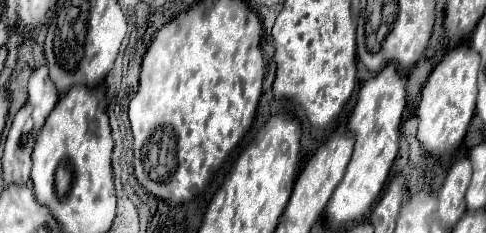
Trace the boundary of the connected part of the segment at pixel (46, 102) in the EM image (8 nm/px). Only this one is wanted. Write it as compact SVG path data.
M43 65L29 79L29 99L27 99L27 103L33 107L35 131L39 131L43 127L47 115L53 111L57 101L59 101L59 93L57 93L53 81L49 79L47 65Z

